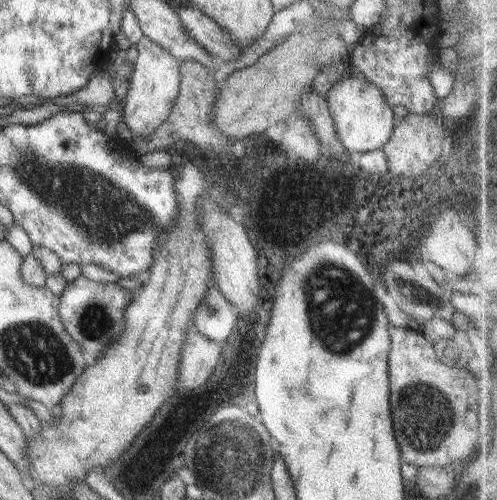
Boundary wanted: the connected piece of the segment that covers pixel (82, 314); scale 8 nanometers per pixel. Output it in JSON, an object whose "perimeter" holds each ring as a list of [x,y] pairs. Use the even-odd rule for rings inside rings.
{"perimeter":[[[80,275],[66,284],[59,302],[59,316],[66,332],[82,347],[87,364],[95,363],[101,352],[125,329],[126,307],[134,292],[116,283],[99,283]]]}

